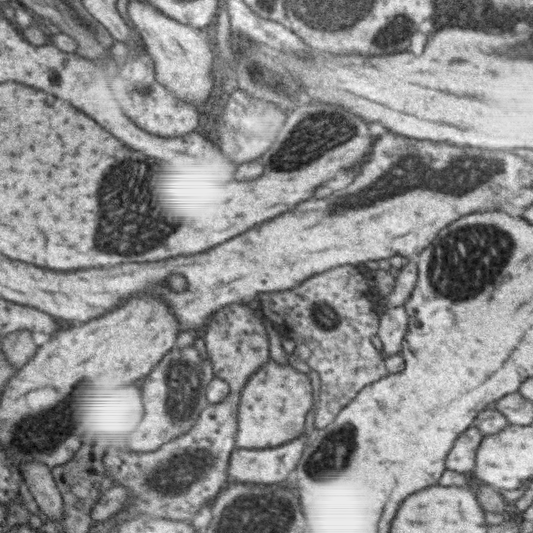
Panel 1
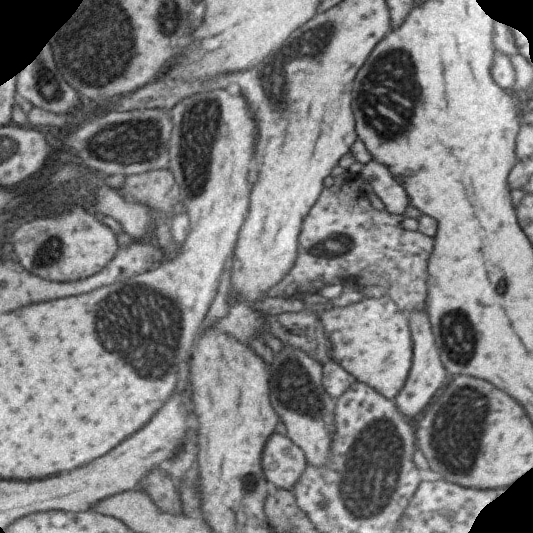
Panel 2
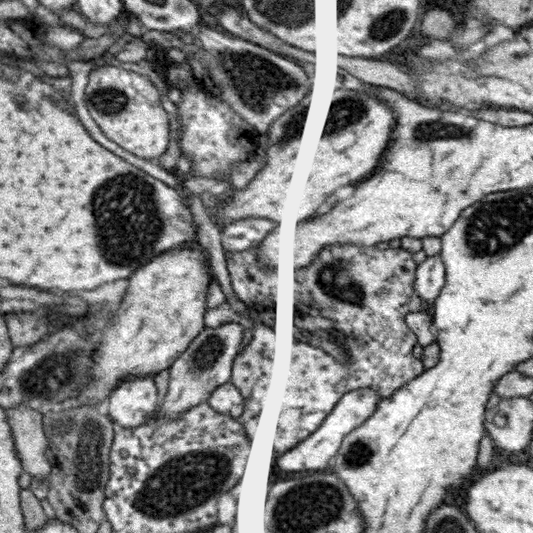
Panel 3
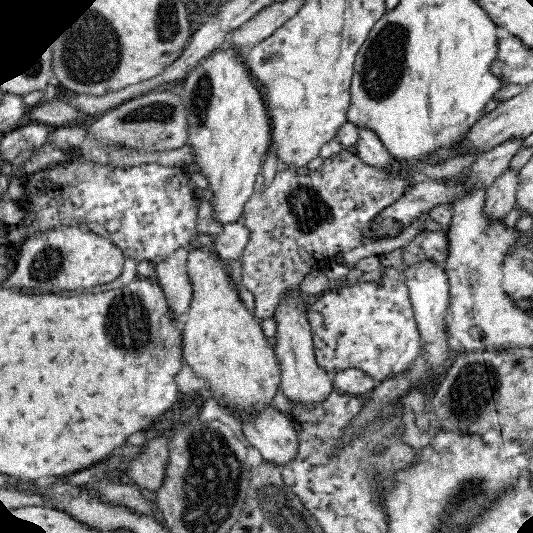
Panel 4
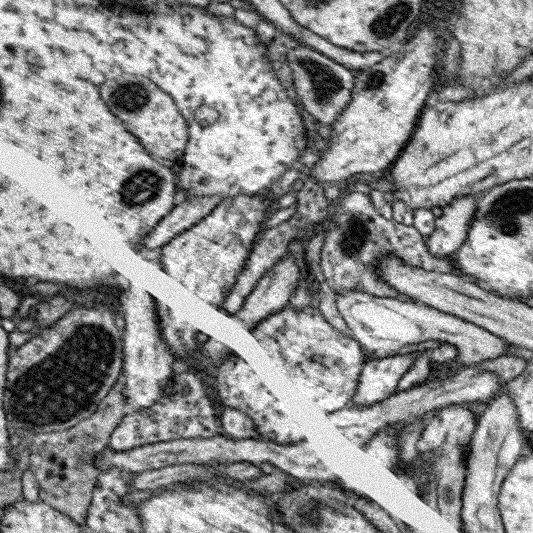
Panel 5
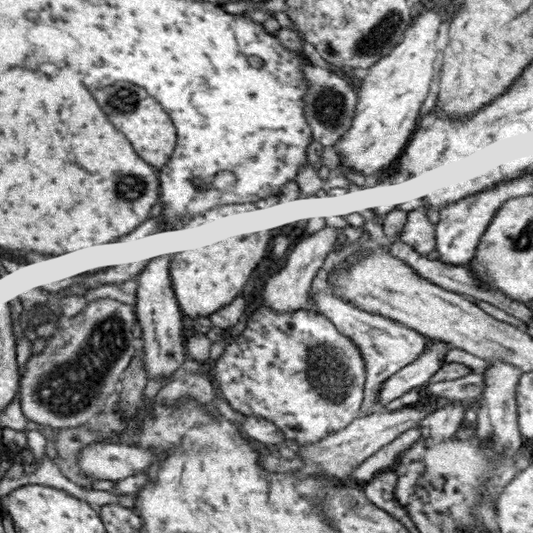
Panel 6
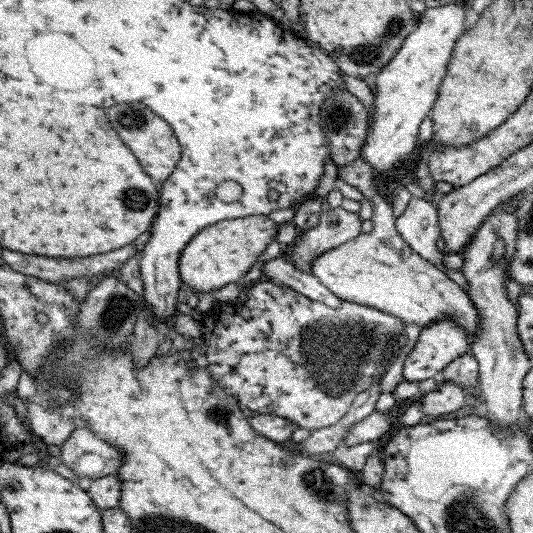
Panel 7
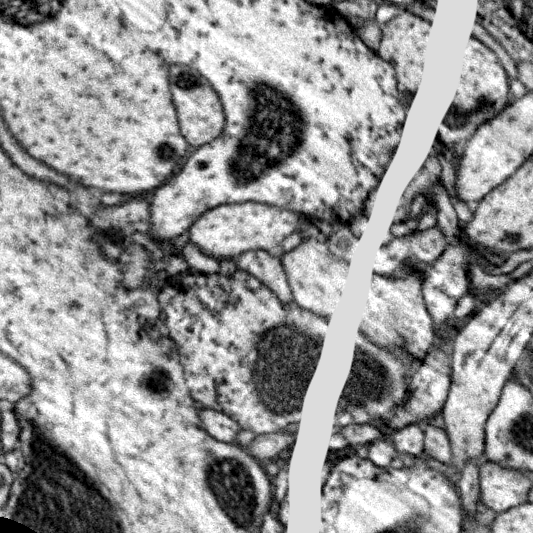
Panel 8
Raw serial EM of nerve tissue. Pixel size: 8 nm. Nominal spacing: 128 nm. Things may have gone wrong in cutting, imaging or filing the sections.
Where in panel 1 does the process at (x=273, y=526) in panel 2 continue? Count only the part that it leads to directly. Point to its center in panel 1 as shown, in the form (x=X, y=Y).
(x=83, y=480)

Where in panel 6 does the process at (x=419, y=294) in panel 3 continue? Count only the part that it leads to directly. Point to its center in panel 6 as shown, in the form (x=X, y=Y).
(x=460, y=225)

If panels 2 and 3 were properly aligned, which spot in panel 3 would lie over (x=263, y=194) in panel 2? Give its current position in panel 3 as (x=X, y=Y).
(x=323, y=213)

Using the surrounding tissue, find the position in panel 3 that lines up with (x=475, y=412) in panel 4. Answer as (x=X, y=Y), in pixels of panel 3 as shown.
(x=304, y=519)

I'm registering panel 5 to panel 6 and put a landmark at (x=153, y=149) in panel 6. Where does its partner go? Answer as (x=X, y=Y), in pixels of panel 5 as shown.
(x=164, y=150)

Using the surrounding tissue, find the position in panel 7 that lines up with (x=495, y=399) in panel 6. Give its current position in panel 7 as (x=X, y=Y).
(x=494, y=397)

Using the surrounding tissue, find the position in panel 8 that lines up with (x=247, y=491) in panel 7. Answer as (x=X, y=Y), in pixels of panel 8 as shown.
(x=158, y=468)

